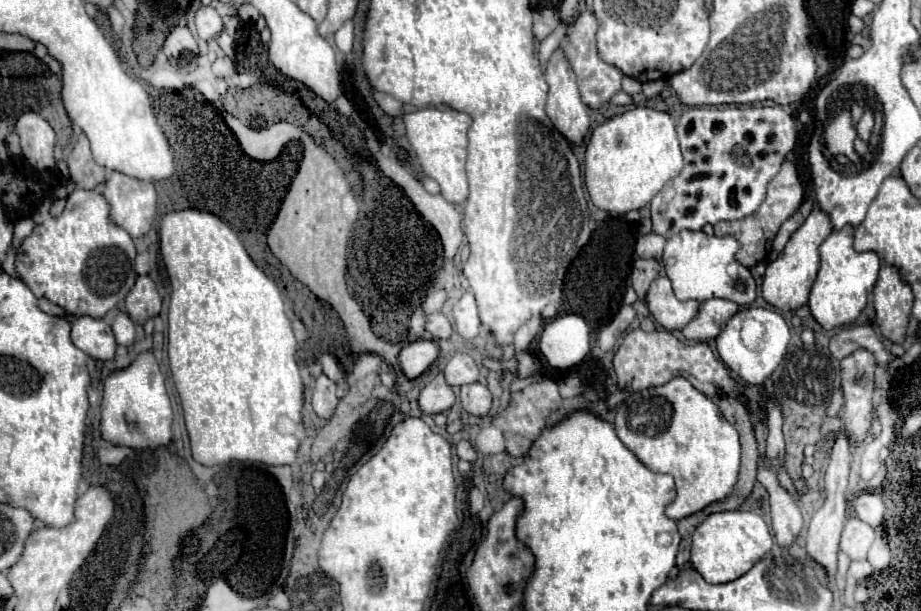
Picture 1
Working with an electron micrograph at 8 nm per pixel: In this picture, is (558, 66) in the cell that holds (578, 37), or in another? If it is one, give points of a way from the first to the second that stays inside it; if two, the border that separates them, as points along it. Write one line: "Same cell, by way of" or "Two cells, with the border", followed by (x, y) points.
Two cells, with the border (559, 48), (564, 50), (576, 74), (582, 101), (587, 105), (588, 109)

